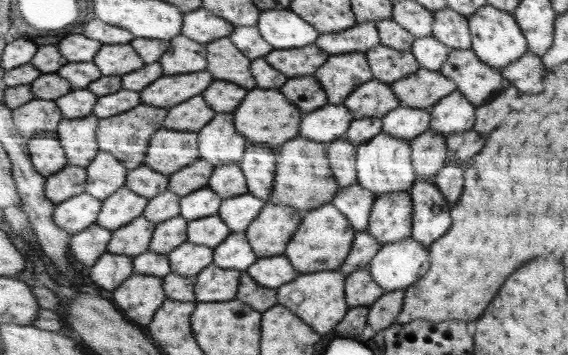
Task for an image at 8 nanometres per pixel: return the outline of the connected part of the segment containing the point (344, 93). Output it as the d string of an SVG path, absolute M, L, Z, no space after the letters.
M352 52L331 55L314 76L326 90L328 102L344 104L348 96L351 96L360 84L372 80L374 74L365 53Z

